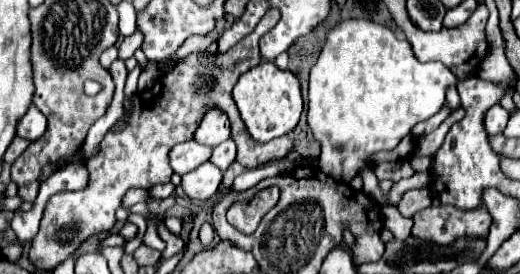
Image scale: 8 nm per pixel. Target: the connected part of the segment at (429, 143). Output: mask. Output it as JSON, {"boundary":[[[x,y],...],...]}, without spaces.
{"boundary":[[[462,106],[455,110],[436,130],[418,140],[415,154],[433,157],[444,142],[450,127],[461,120],[464,115],[465,110]]]}

